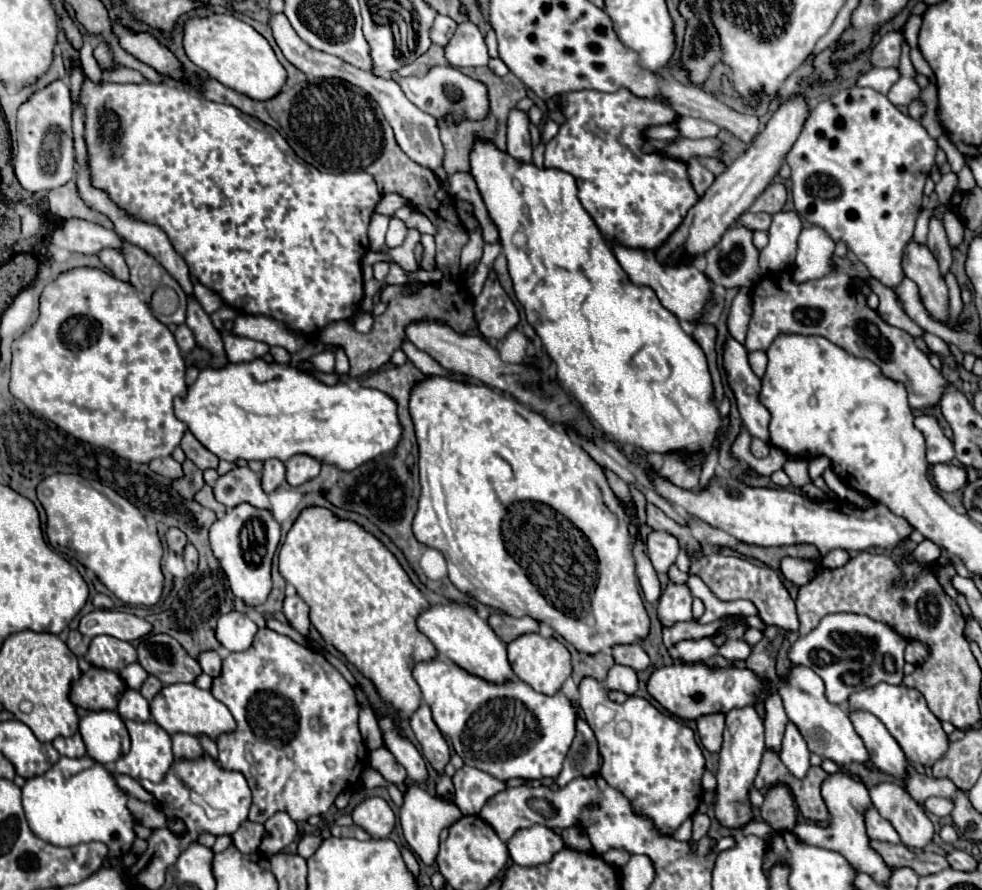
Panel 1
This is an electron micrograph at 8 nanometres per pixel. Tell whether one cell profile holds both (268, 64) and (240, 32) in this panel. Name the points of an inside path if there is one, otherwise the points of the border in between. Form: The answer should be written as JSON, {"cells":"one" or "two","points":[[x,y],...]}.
{"cells":"one","points":[[245,55]]}

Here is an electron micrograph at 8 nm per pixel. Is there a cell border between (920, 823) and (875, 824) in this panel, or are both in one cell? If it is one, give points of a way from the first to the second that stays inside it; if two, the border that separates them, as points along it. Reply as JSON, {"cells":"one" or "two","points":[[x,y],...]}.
{"cells":"two","points":[[871,805],[876,807],[882,818],[885,818],[894,826],[896,832],[900,835],[901,843]]}

